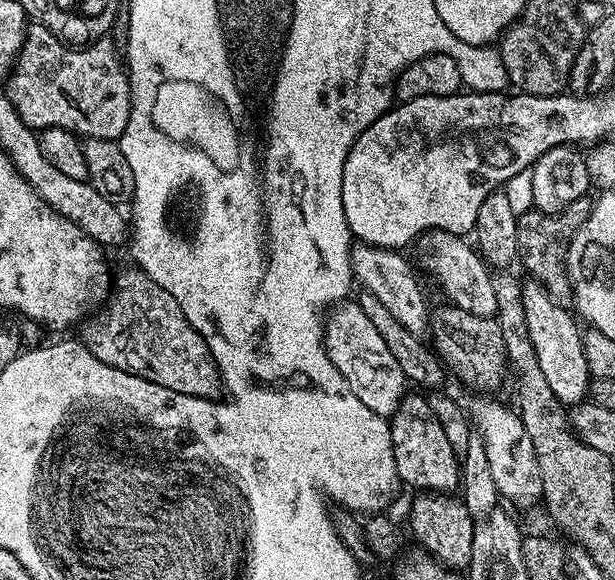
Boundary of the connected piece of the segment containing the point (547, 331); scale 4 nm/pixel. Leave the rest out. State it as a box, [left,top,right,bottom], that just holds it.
[522,279,590,407]

